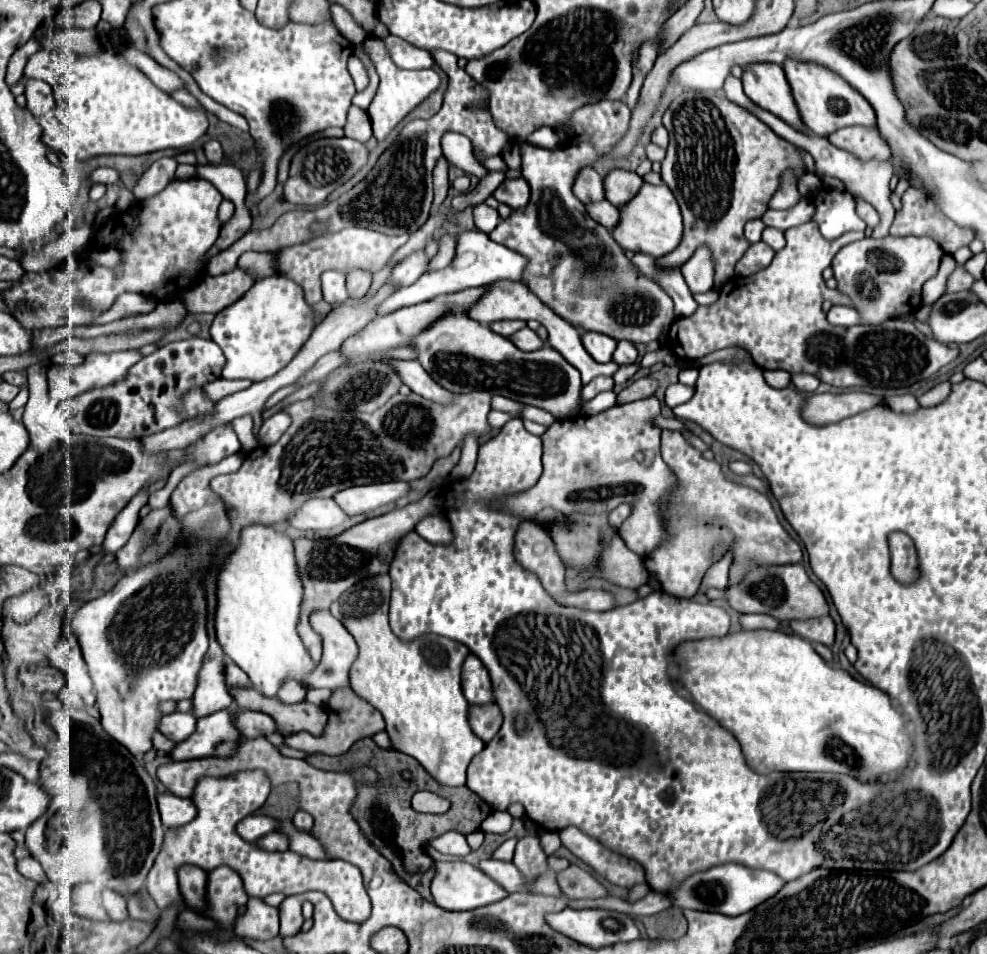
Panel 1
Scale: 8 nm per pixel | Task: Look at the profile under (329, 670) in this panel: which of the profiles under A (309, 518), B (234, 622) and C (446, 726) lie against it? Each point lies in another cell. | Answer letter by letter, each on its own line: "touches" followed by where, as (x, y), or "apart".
A: apart
B: touches (310, 673)
C: touches (353, 639)

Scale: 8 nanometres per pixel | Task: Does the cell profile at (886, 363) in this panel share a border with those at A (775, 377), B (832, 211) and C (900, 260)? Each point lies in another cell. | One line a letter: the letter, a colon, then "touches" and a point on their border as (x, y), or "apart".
A: touches (778, 369)
B: touches (836, 237)
C: touches (845, 245)

